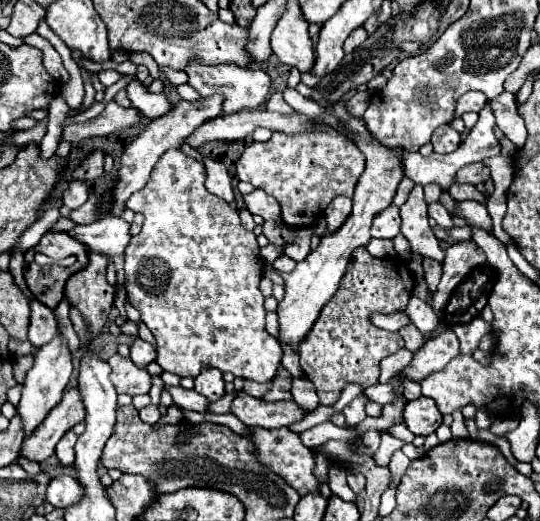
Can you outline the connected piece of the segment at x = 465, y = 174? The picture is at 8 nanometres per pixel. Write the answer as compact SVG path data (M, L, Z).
M481 162L472 163L462 167L456 174L455 183L463 185L463 183L471 183L471 185L479 185L489 177L489 169Z

